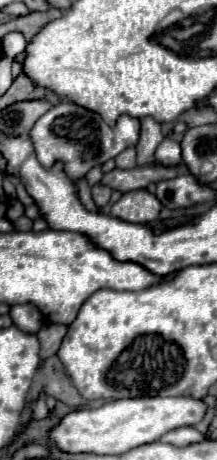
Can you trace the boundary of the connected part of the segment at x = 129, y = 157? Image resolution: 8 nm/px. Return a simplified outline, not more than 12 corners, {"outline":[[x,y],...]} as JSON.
{"outline":[[128,148],[118,154],[116,168],[136,166],[136,150]]}

